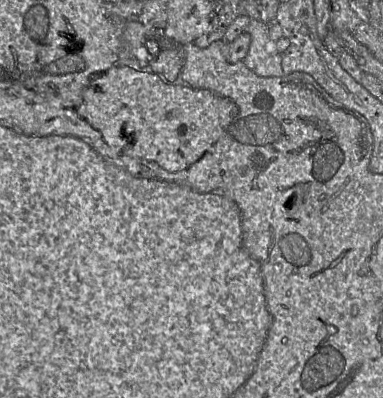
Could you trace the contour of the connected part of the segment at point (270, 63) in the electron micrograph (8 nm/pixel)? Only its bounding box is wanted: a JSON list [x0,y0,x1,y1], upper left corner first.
[244,19,282,77]

